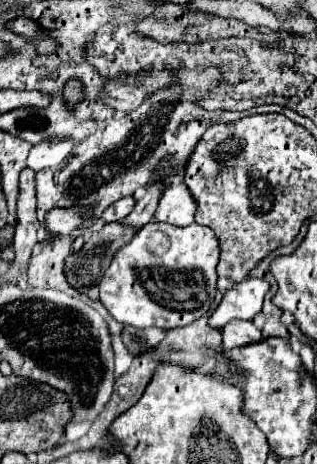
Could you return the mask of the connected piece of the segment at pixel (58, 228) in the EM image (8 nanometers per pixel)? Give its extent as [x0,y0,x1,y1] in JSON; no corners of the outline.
[45,207,81,235]

